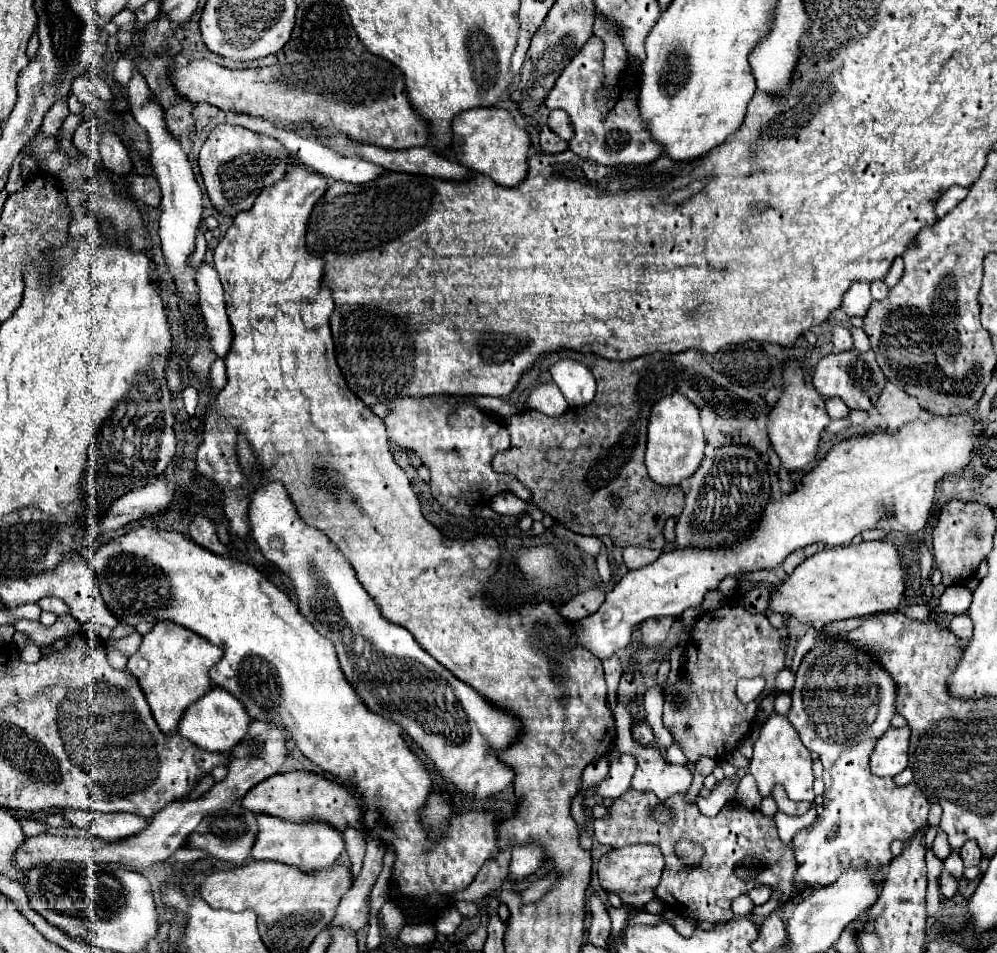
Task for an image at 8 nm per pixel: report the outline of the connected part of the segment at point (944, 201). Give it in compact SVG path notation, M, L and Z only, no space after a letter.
M953 186L951 190L947 190L947 194L943 194L943 198L937 202L937 216L939 218L943 218L943 214L947 214L949 210L953 210L965 196L967 196L967 192L969 192L969 188L957 188L957 186Z

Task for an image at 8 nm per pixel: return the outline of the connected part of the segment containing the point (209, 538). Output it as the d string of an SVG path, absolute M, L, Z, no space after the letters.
M195 516L195 520L191 522L189 526L191 530L191 538L203 546L205 550L213 552L213 554L219 554L219 556L229 556L229 550L227 546L223 546L215 534L215 524L211 520L207 520L205 516Z

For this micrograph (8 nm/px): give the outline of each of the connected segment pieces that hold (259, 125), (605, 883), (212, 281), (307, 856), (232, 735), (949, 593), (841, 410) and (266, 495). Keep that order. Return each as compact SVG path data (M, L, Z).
M235 116L235 124L241 124L241 126L245 126L245 128L249 128L249 130L255 130L255 132L259 132L259 134L269 134L269 136L273 136L273 138L277 138L279 142L283 142L285 146L287 146L287 150L293 154L293 156L297 156L307 168L311 168L313 172L317 172L317 174L321 174L321 176L325 176L325 178L329 178L329 180L339 180L339 182L349 182L349 184L365 184L365 182L371 182L371 180L375 180L375 178L379 178L381 174L385 174L385 168L381 168L381 166L377 166L377 164L373 164L373 162L369 162L369 160L365 160L365 158L359 158L359 156L353 156L353 154L339 154L339 152L335 152L335 150L331 150L331 148L327 148L327 146L323 146L323 144L319 144L317 140L313 140L313 138L305 138L305 136L301 136L299 132L289 132L289 130L283 130L283 128L277 128L275 124L271 124L271 122L267 122L267 120L261 120L261 118L251 118L251 116Z
M631 844L617 850L607 852L599 860L599 884L605 892L615 894L637 894L637 896L621 896L623 904L633 910L643 910L651 900L655 900L655 888L659 886L659 878L663 872L663 854L653 844Z
M205 262L197 266L197 286L199 286L201 312L205 316L205 322L211 334L211 346L217 352L217 356L225 360L227 350L231 348L233 330L229 324L229 316L225 312L225 298L223 298L219 276Z
M257 814L259 834L253 846L255 860L275 860L289 866L297 866L301 872L313 874L315 870L325 870L337 862L345 850L343 836L327 824L289 824L281 818Z
M215 686L211 692L207 692L207 696L199 698L183 714L177 732L207 752L229 752L235 744L239 744L245 738L249 724L251 724L251 718L247 714L245 706L235 696L231 696L227 690Z
M952 585L946 588L939 599L936 612L966 614L972 601L972 594L964 585Z
M829 398L829 400L825 400L825 408L827 408L827 414L829 414L829 418L847 418L847 414L849 414L849 408L841 402L841 398Z
M259 482L259 486L255 486L255 490L249 494L247 516L251 524L251 536L261 548L267 562L271 562L275 568L279 568L291 578L297 590L299 612L313 624L313 628L321 636L329 638L335 644L339 666L347 682L359 694L361 702L371 712L397 722L401 730L431 758L433 768L441 776L441 780L449 788L459 790L457 794L463 794L463 798L483 800L509 786L515 774L509 766L503 766L497 760L497 754L517 740L519 722L507 712L483 700L471 686L457 680L447 668L443 668L417 644L409 630L383 618L381 608L371 600L369 594L365 594L347 558L337 550L337 546L333 546L333 542L321 530L305 524L305 520L297 514L297 508L291 496L287 494L283 482Z

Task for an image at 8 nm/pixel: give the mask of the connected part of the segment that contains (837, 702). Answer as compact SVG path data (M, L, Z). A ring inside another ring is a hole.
M827 640L815 646L813 650L809 650L797 670L791 700L793 704L787 718L797 730L805 748L815 752L823 762L825 780L823 814L819 814L809 828L799 830L793 838L793 850L797 860L793 894L803 896L803 892L809 894L819 886L829 886L837 882L837 878L849 868L871 868L889 864L893 840L911 840L917 832L929 826L929 802L915 782L909 782L905 788L901 788L895 784L893 778L875 776L869 768L869 756L873 752L873 746L887 732L895 714L895 682L891 682L891 676L865 652L843 640Z

